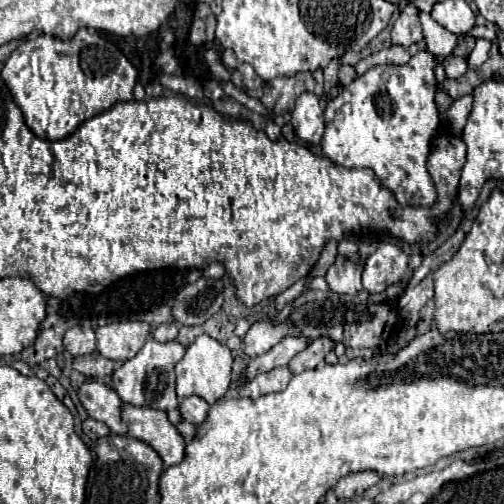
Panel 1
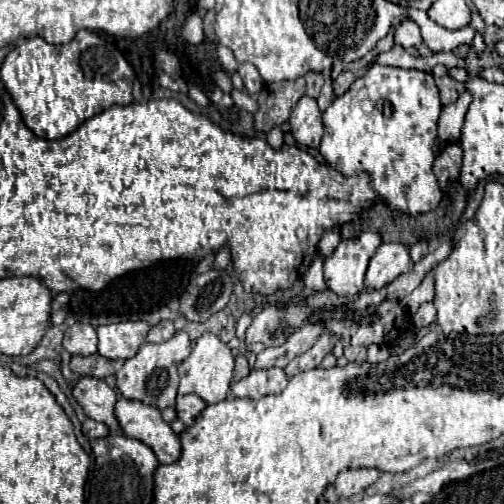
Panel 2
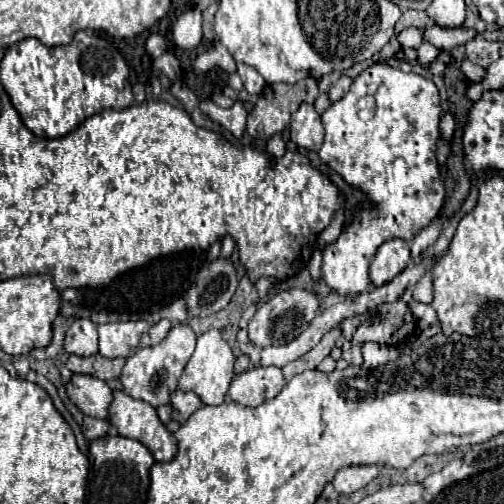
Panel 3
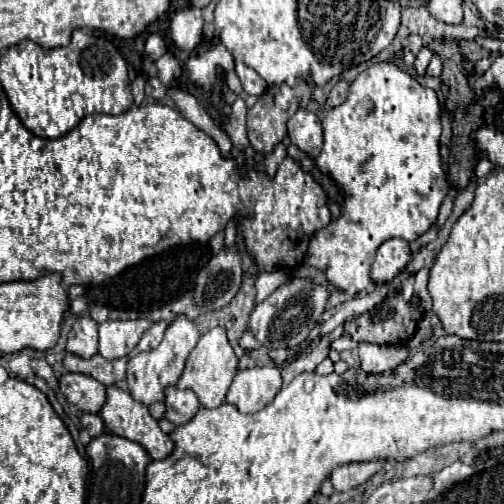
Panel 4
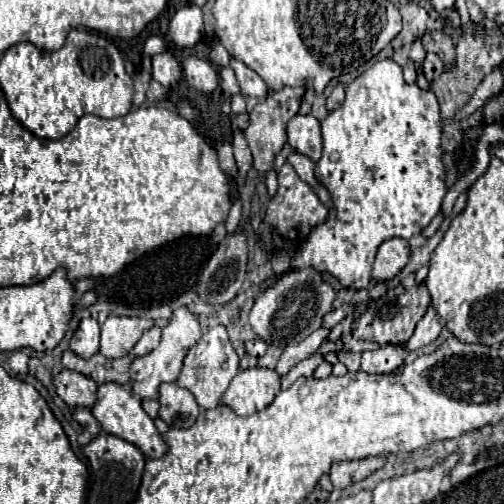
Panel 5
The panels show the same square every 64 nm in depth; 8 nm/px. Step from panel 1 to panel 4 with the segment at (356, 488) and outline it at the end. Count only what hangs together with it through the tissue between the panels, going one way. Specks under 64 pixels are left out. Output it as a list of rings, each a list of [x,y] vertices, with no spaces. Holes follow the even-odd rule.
[[[372,460],[372,462],[350,462],[350,464],[342,464],[338,468],[332,470],[332,484],[334,490],[344,492],[344,490],[352,490],[358,484],[366,482],[370,476],[374,476],[378,470],[382,470],[384,462],[382,460]]]

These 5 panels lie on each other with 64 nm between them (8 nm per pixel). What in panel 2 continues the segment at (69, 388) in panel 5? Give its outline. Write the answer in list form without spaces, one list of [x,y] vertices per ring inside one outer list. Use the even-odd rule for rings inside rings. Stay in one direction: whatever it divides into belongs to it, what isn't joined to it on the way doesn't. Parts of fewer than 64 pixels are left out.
[[[82,376],[72,388],[72,396],[82,406],[84,414],[88,418],[108,424],[110,430],[120,428],[118,420],[114,416],[114,404],[116,404],[118,394],[104,380],[98,380],[92,376]]]

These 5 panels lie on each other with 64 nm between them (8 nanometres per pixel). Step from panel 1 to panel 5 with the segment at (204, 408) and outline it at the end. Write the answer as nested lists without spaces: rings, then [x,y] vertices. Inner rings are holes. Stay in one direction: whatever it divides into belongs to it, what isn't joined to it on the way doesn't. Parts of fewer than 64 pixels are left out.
[[[164,382],[158,388],[160,412],[158,416],[174,428],[190,428],[200,416],[200,408],[192,392],[176,386],[174,382]]]

